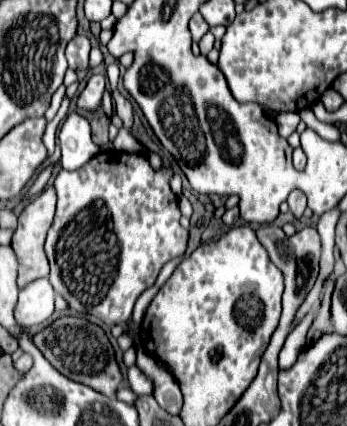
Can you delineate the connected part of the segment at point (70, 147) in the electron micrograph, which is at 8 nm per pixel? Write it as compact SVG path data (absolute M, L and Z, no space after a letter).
M72 111L66 117L66 121L58 133L58 139L60 139L60 147L62 147L60 163L64 169L80 169L100 151L100 147L90 137L90 123L76 111Z

